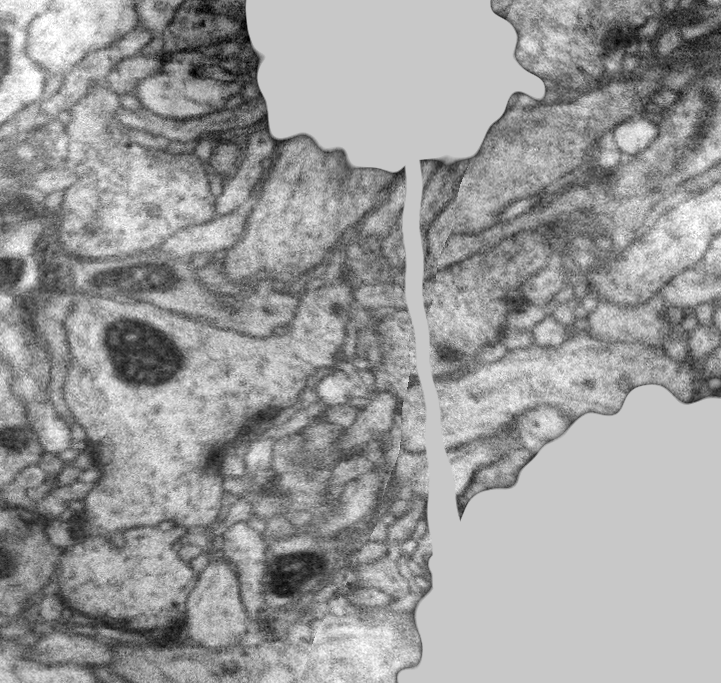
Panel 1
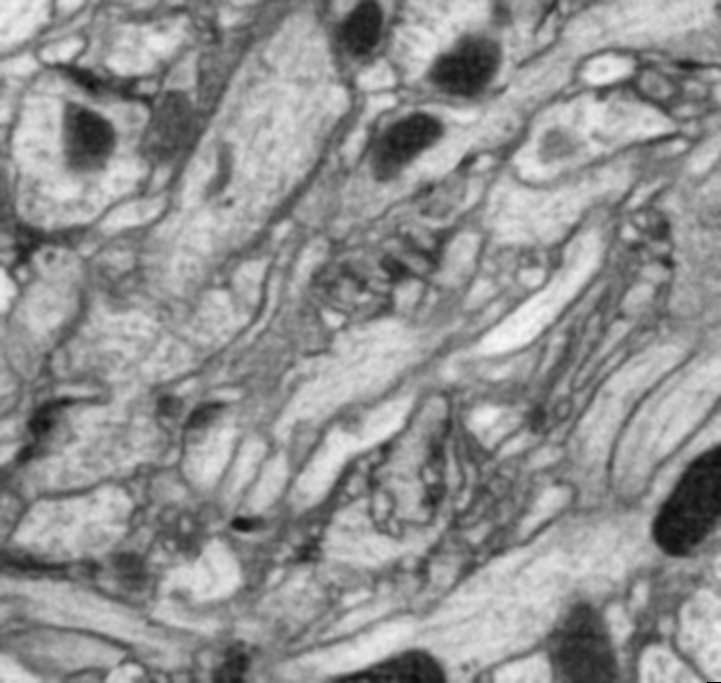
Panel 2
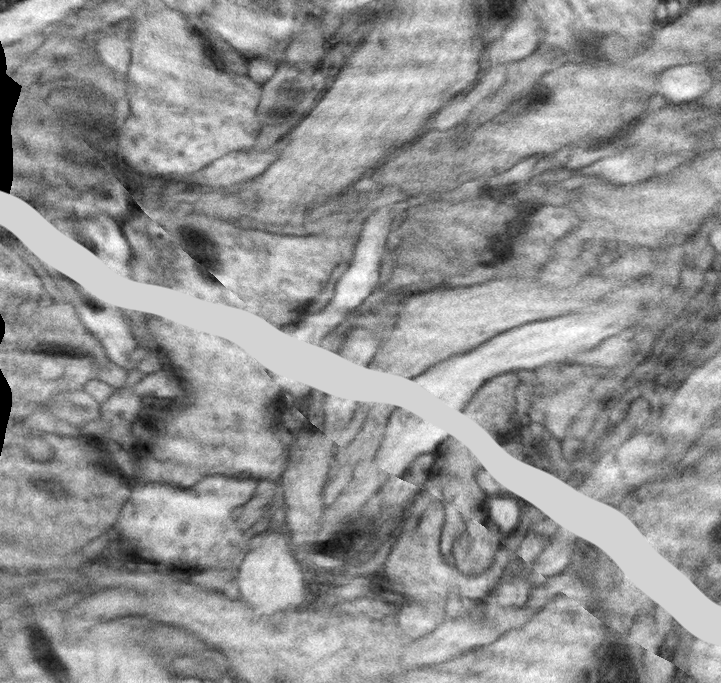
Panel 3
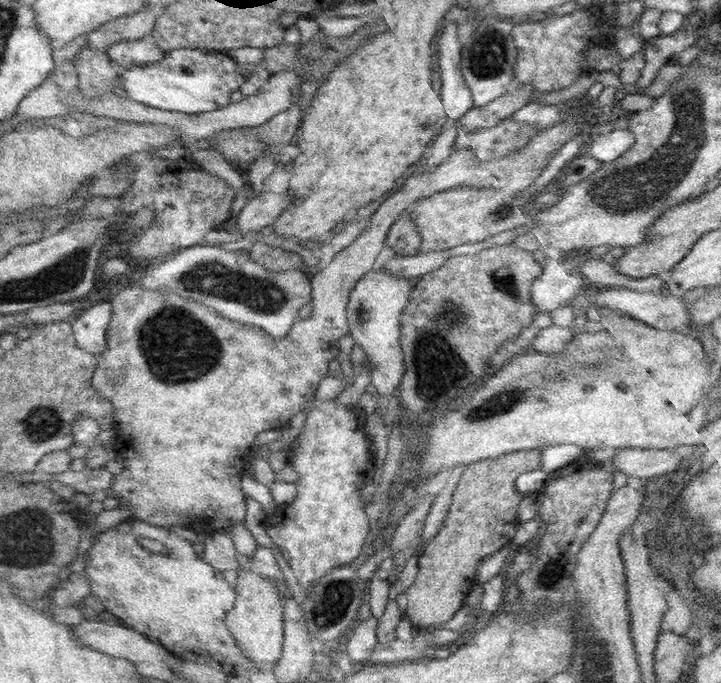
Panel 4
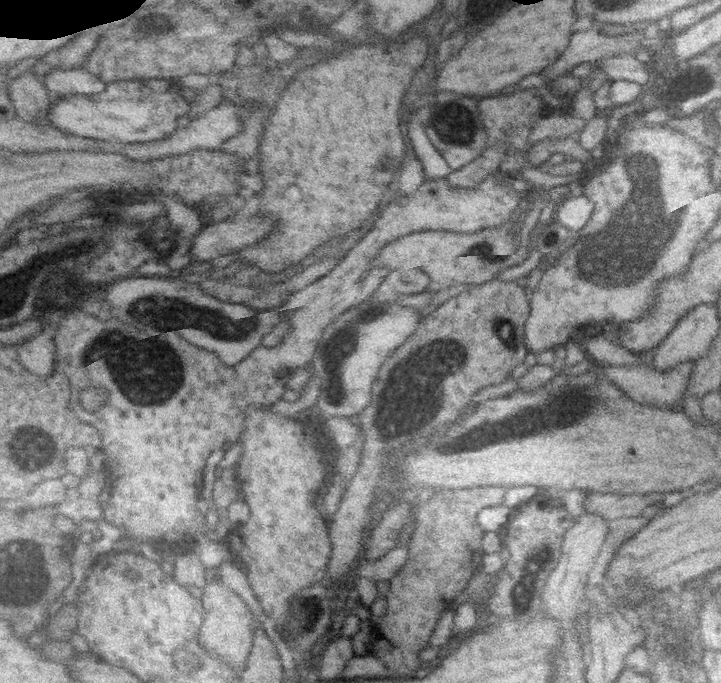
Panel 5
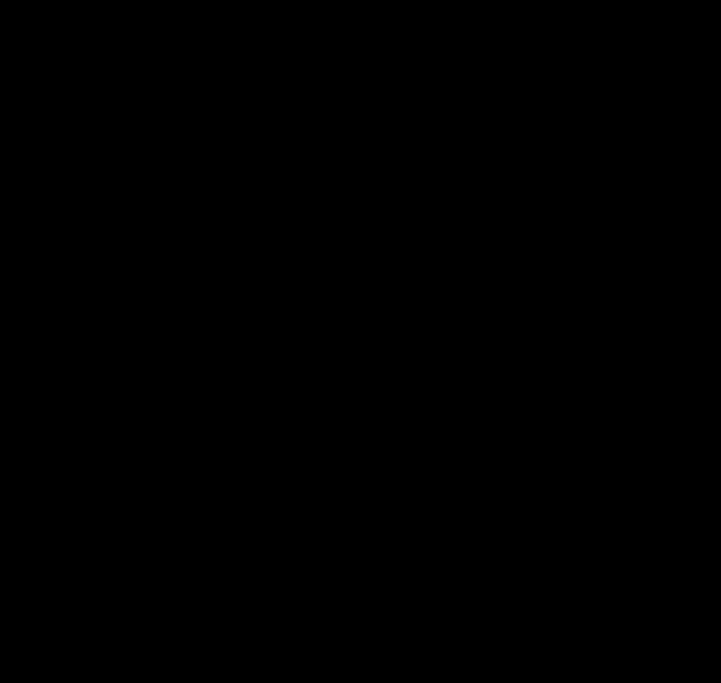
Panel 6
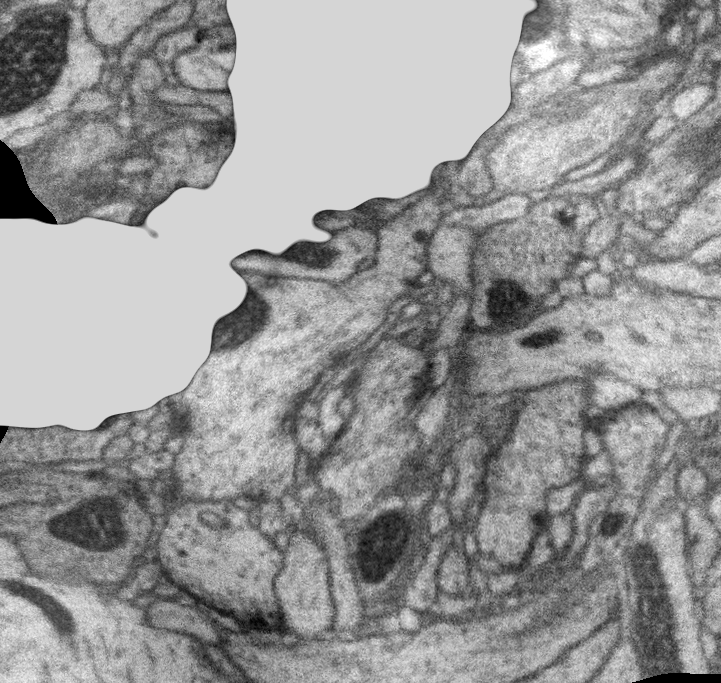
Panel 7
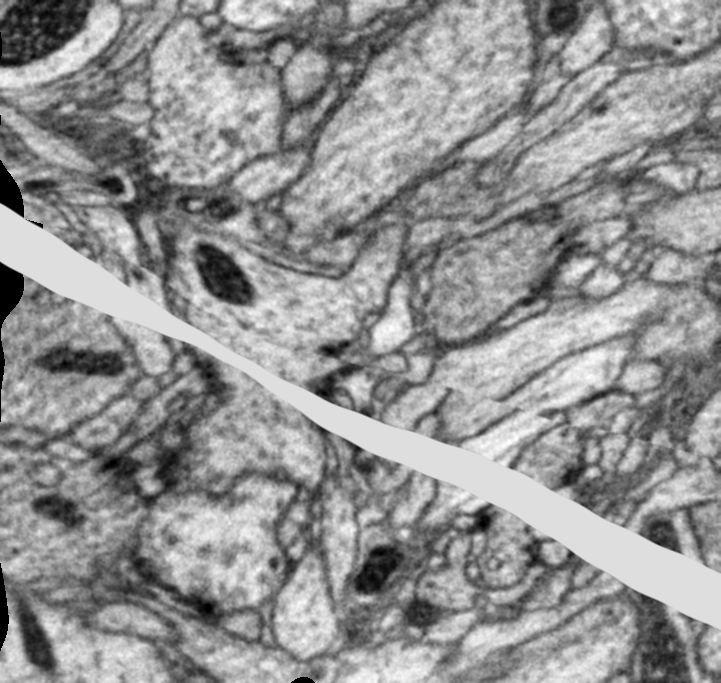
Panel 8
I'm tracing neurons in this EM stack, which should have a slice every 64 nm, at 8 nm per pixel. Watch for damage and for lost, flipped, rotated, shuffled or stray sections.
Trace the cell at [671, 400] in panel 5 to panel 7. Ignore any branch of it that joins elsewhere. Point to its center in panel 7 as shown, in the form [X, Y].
[682, 277]

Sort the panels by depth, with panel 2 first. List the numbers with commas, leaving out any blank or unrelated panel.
2, 3, 8, 1, 7, 4, 5

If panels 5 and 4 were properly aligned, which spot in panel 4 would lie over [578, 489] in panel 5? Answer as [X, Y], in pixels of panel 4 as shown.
[619, 447]

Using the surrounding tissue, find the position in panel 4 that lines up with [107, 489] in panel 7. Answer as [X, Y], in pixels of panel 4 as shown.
[33, 502]

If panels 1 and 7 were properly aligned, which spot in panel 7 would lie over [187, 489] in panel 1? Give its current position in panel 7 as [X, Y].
[264, 458]

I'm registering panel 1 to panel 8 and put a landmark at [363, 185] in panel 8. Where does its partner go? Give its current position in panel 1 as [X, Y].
[292, 254]

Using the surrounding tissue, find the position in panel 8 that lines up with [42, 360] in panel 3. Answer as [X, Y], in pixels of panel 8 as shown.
[62, 376]

